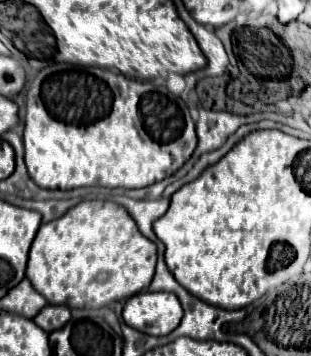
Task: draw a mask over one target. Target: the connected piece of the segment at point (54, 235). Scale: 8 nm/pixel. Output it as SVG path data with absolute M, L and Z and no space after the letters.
M81 201L63 217L43 223L29 251L27 279L49 305L99 309L141 293L153 279L157 247L137 231L129 213L113 201Z

